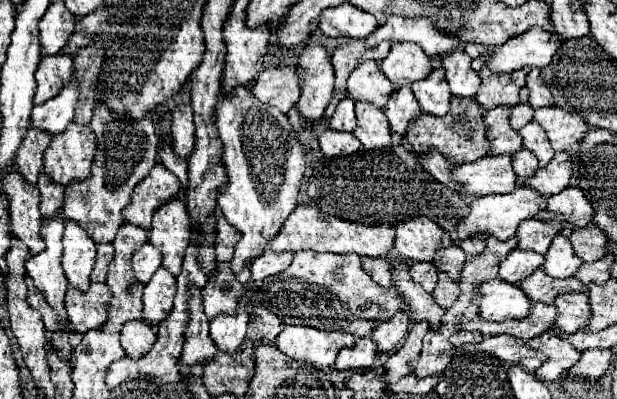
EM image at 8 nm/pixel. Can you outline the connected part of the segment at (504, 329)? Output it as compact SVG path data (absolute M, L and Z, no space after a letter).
M534 302L532 312L526 318L520 320L502 320L502 322L486 322L480 316L468 320L462 318L456 328L468 330L468 332L480 332L484 336L496 336L496 334L510 334L520 340L530 340L534 336L540 336L542 332L550 330L554 326L556 308L550 304Z

